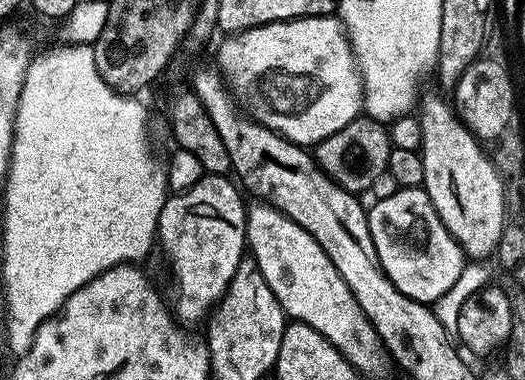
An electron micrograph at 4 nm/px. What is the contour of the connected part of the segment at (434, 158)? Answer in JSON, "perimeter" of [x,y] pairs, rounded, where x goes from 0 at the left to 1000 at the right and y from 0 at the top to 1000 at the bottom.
{"perimeter":[[[830,253],[806,258],[804,295],[804,392],[808,424],[808,476],[804,492],[815,508],[838,582],[853,613],[876,645],[882,674],[895,687],[926,687],[947,663],[954,632],[954,608],[962,587],[962,518],[952,466],[939,442],[939,429],[920,395],[920,379],[903,363],[895,337],[872,311],[863,279]]]}

